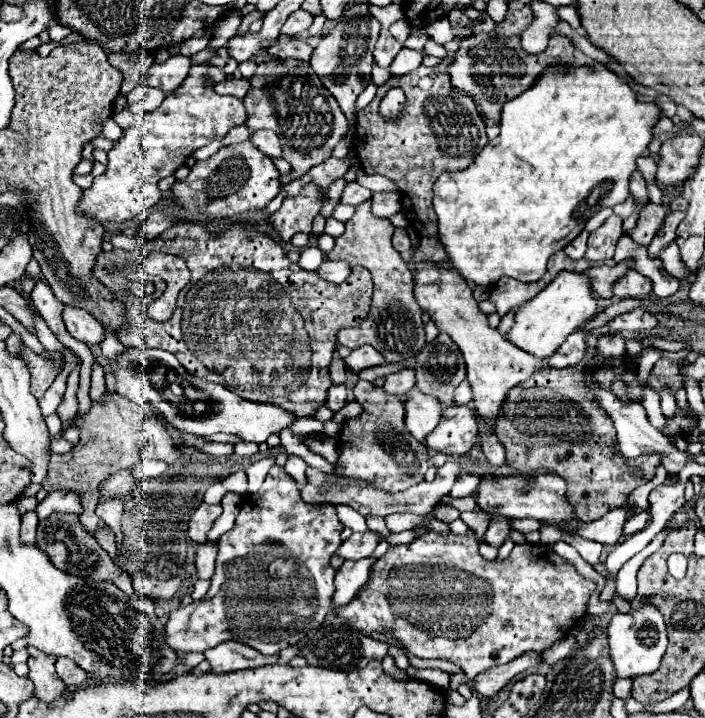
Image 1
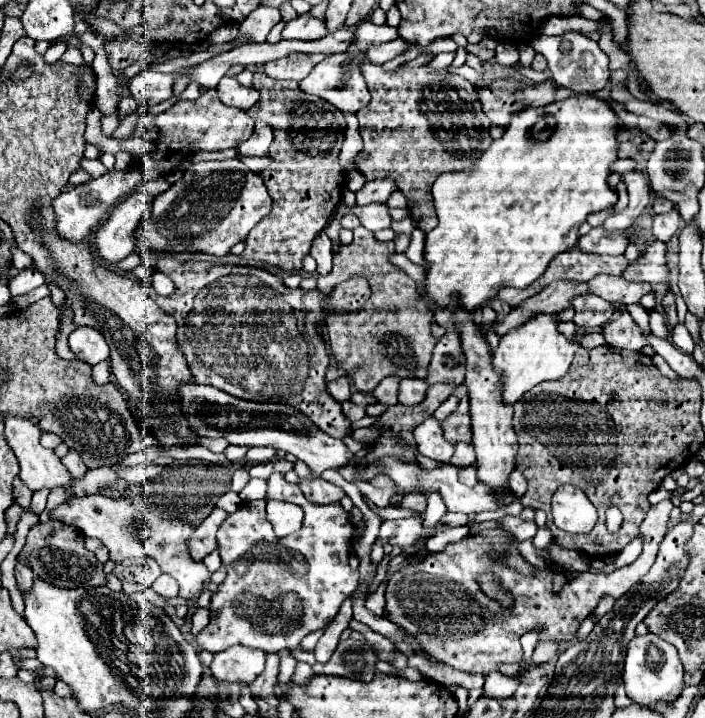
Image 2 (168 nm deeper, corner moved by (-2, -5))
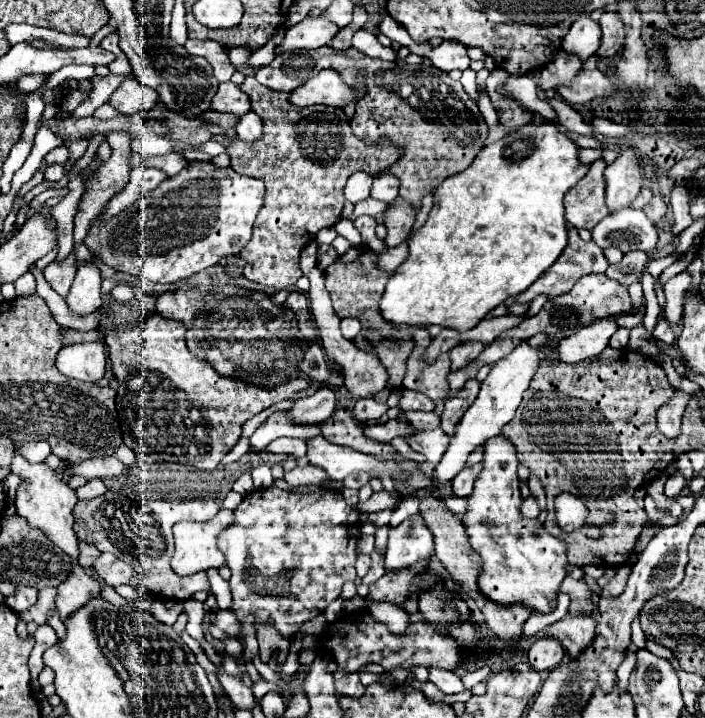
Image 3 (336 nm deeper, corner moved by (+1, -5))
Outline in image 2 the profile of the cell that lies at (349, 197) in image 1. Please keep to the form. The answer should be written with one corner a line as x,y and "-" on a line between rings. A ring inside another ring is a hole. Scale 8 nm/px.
388,178
384,180
372,180
366,182
358,192
356,192
356,204
358,206
366,206
372,202
386,202
388,196
396,190
394,182
390,182

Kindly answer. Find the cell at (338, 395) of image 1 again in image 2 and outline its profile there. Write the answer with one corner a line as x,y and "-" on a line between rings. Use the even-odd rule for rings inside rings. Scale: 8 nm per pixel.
350,400
342,402
342,412
344,412
344,416
346,416
350,422
354,422
354,420
360,420
362,416
366,416
364,408
360,408
360,406
354,406

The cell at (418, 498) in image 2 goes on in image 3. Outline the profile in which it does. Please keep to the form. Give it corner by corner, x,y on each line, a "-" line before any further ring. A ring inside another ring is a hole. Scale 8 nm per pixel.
565,578
561,592
567,592
571,596
571,606
569,606
569,614
571,616
579,616
579,614
587,614
593,616
593,602
591,602
591,590
587,588
585,582
581,580
573,580
573,578

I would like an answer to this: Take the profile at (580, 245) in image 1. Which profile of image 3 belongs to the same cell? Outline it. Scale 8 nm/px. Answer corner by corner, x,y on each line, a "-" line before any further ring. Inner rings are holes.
633,208
609,214
593,228
591,234
599,246
617,246
623,252
629,250
651,252
659,242
657,226
649,218
645,218
641,210

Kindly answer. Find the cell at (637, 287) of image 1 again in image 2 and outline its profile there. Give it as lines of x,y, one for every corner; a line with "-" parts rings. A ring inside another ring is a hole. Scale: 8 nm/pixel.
604,274
592,278
588,284
590,284
590,292
600,296
602,300
618,302
626,306
640,302
640,298
652,290
648,282
630,282
624,280
622,276
604,276

